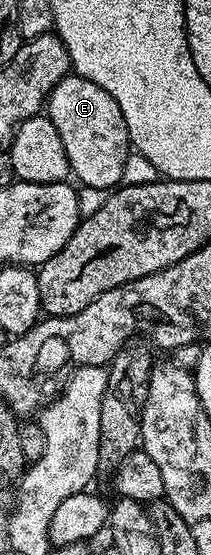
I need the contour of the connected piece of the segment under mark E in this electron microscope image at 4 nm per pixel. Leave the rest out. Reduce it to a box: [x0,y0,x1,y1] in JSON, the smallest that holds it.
[47,73,131,189]

